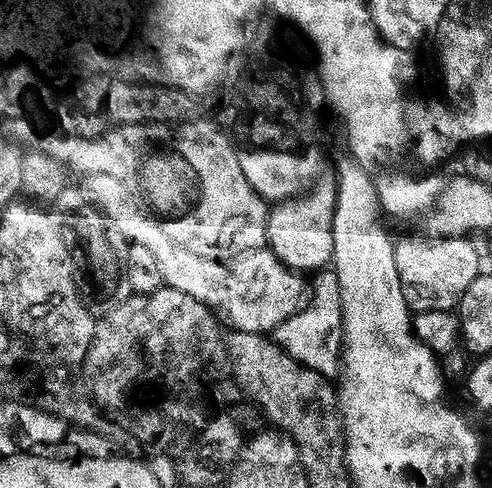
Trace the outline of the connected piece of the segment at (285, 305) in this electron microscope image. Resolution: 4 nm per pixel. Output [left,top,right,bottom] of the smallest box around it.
[91,175,306,336]

